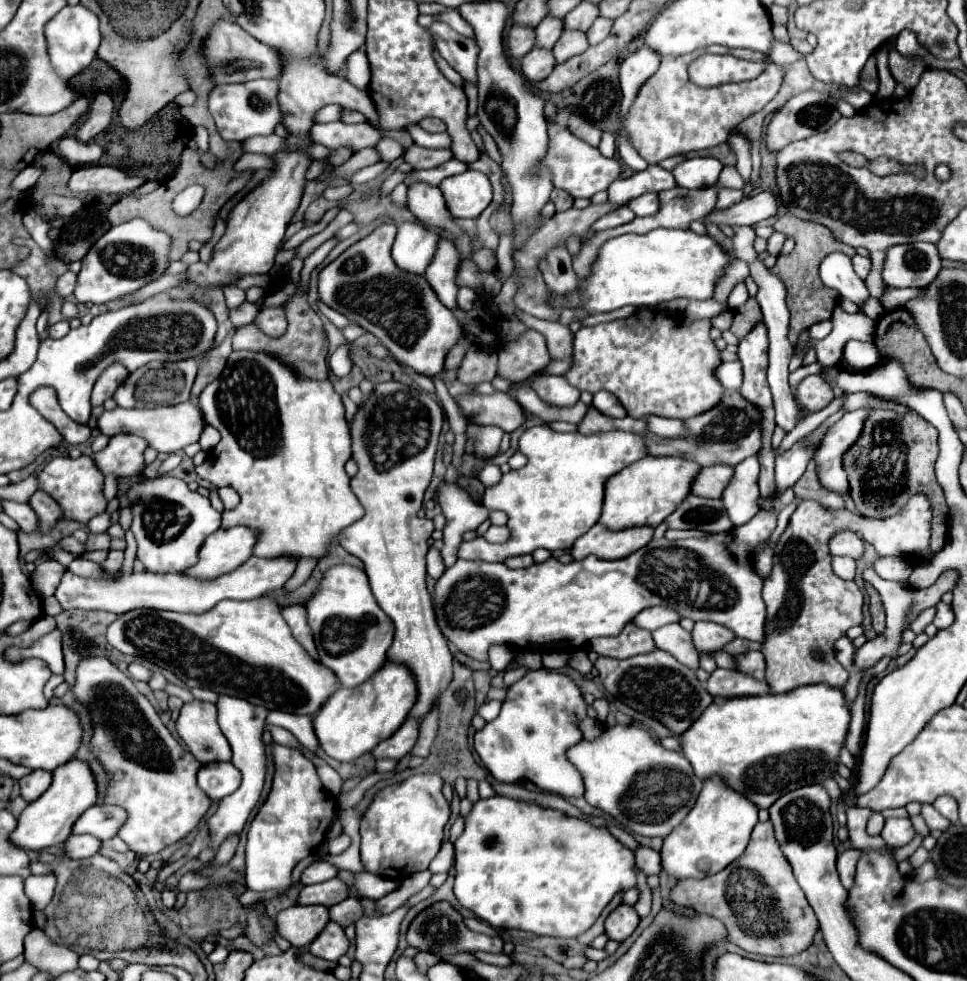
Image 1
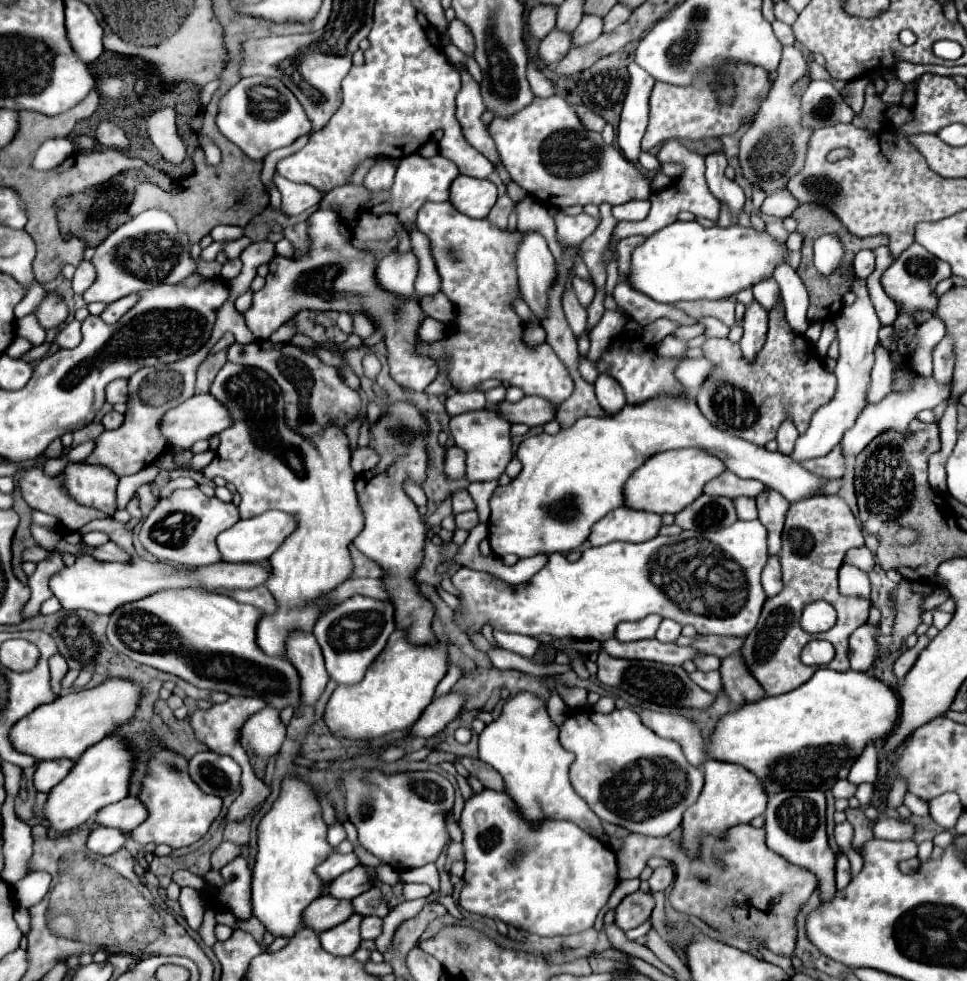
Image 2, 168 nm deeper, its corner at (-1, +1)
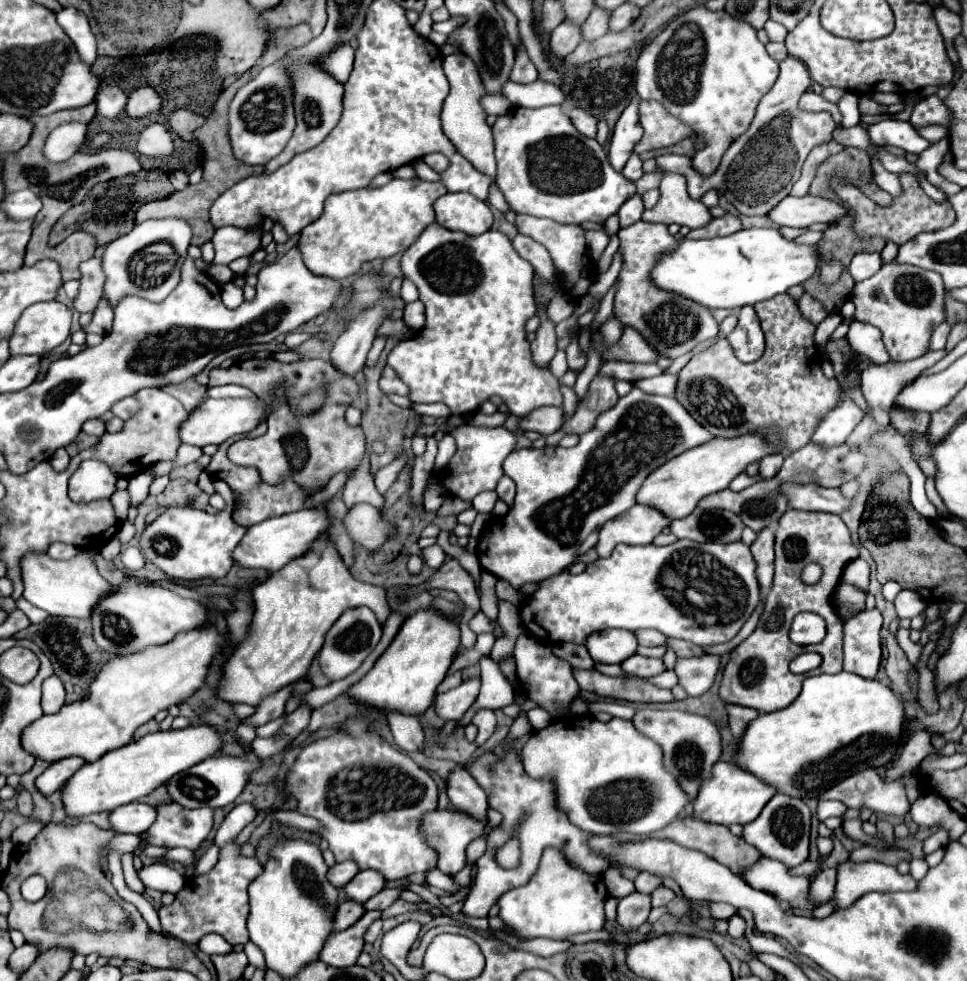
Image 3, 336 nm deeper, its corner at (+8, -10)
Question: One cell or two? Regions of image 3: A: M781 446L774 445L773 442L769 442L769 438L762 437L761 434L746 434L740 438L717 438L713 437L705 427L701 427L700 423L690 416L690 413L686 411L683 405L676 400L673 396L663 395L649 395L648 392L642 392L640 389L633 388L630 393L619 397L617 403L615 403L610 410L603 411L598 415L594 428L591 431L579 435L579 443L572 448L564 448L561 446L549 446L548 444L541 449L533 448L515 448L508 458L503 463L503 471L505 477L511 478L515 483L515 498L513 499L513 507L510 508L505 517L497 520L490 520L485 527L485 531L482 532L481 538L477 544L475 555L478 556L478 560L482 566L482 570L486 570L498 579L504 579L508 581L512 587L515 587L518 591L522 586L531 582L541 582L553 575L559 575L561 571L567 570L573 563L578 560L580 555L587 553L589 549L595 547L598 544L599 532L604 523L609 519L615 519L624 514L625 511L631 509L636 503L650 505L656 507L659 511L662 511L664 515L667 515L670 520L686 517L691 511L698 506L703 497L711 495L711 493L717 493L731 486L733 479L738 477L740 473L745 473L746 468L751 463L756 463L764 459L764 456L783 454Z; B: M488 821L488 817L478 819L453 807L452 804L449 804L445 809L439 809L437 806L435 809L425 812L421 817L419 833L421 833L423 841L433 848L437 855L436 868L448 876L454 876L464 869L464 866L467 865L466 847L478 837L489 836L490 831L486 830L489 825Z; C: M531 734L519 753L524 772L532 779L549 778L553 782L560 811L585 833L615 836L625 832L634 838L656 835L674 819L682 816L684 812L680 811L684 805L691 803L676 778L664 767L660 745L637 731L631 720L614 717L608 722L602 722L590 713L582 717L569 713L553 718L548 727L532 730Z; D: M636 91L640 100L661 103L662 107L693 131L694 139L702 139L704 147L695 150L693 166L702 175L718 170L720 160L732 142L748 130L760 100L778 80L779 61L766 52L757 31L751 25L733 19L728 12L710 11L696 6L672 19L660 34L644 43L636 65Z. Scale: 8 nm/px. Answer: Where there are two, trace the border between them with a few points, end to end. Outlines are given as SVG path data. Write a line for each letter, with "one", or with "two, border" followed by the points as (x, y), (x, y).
A: two, border (713, 438), (684, 450), (658, 466), (637, 490), (635, 494), (637, 502)
B: one
C: one
D: one

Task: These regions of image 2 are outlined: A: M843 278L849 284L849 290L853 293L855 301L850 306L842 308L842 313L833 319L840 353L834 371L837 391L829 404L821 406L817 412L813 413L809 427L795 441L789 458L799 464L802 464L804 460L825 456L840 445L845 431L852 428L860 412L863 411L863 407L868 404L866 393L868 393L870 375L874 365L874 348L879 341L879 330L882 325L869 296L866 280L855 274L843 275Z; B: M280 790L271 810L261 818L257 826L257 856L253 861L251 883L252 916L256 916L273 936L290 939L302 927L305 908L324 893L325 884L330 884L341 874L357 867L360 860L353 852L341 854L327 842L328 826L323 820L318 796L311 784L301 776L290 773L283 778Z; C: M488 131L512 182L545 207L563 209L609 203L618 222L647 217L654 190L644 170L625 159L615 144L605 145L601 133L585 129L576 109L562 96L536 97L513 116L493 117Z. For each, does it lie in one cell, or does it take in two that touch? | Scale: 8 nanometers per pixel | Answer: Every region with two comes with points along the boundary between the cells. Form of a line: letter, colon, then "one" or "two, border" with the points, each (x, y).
A: one
B: two, border (335, 850), (315, 868), (316, 875), (325, 883)
C: two, border (648, 201), (646, 199), (633, 199), (612, 206)

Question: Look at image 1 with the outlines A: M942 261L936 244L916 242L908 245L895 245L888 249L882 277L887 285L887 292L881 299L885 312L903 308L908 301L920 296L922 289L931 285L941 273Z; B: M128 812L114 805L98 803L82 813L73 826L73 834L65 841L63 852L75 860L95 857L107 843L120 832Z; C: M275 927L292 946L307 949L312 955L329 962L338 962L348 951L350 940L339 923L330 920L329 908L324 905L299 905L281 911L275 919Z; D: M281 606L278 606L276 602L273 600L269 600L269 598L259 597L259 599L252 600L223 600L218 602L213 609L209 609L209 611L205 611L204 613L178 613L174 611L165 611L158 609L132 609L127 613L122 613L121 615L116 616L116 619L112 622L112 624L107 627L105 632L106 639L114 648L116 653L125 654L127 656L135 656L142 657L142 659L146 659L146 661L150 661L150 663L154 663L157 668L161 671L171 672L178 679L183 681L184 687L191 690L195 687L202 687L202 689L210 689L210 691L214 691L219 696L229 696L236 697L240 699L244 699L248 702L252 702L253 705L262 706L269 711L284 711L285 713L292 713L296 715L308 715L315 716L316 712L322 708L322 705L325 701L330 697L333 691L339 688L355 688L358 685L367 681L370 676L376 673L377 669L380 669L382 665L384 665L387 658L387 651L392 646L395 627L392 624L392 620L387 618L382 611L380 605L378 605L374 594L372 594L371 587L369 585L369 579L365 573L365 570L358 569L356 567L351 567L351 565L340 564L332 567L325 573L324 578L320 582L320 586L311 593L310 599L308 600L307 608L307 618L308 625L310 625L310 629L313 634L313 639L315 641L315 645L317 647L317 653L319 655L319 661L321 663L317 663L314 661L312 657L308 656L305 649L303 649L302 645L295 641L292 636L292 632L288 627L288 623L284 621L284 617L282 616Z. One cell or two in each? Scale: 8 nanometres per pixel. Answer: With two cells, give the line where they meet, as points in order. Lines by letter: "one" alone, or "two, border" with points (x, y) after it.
A: two, border (887, 288), (919, 287), (921, 289)
B: two, border (73, 834), (88, 833), (96, 836), (103, 843)
C: two, border (330, 920), (307, 945), (307, 948)
D: two, border (320, 664), (335, 677), (336, 684), (339, 687)

